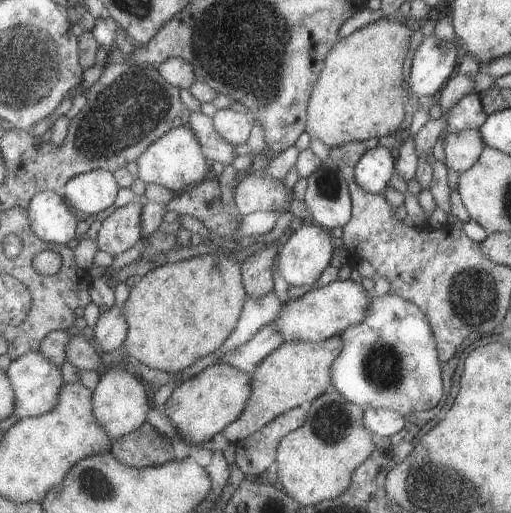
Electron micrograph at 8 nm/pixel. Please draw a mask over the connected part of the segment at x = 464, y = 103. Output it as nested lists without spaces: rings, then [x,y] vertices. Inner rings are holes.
[[[476,92],[462,96],[448,110],[442,113],[445,125],[441,130],[439,139],[443,141],[448,133],[478,129],[486,120],[486,113],[483,111],[480,97]]]

